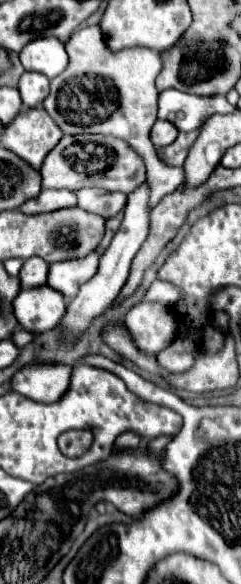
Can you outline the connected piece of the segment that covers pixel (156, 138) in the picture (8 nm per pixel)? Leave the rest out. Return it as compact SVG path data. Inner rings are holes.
M157 120L153 130L151 130L151 142L159 148L163 146L169 146L175 138L177 138L179 130L175 128L175 124L169 124L167 120Z

